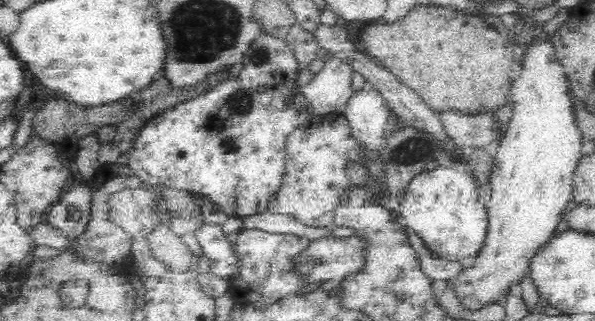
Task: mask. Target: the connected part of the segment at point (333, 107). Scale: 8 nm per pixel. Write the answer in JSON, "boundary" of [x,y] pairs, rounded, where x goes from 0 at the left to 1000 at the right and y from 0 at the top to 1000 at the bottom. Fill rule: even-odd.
{"boundary":[[[553,174],[541,215],[504,274],[524,355],[548,361],[582,333],[593,283],[590,224],[578,190]]]}

